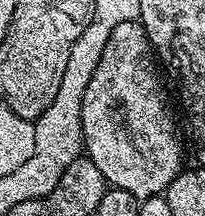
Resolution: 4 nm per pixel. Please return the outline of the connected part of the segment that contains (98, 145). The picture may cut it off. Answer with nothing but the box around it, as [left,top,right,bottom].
[82,20,184,200]

